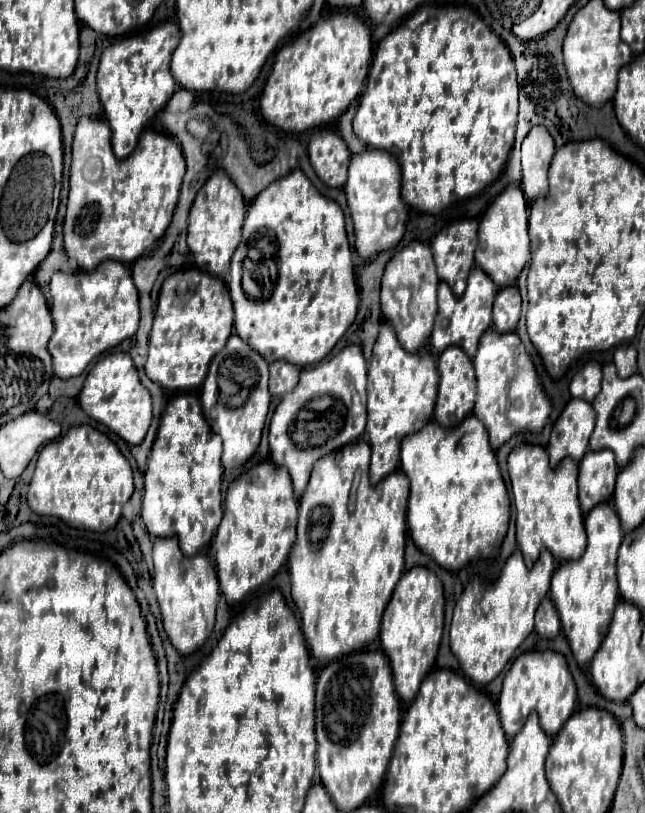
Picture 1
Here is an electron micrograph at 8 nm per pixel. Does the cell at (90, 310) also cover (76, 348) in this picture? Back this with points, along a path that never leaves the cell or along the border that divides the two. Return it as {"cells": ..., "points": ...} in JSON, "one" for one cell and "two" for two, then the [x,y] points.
{"cells":"one","points":[[86,306],[70,321]]}

